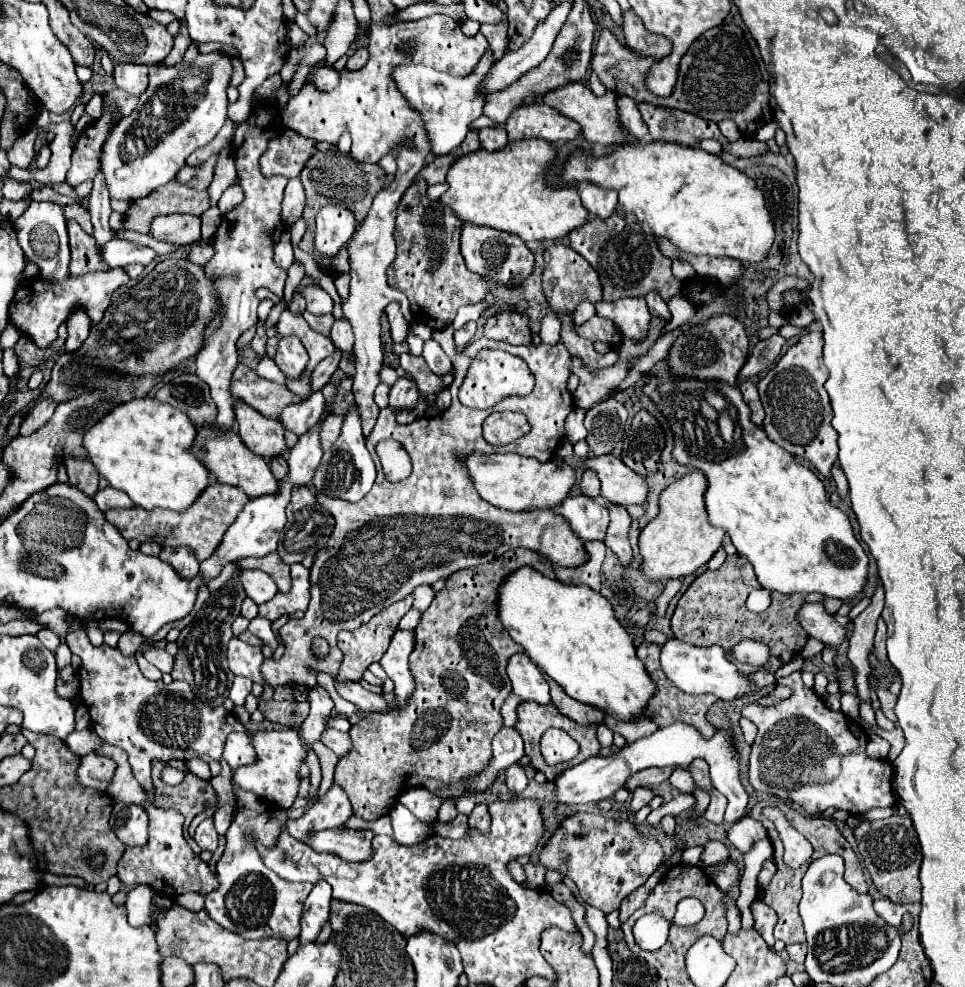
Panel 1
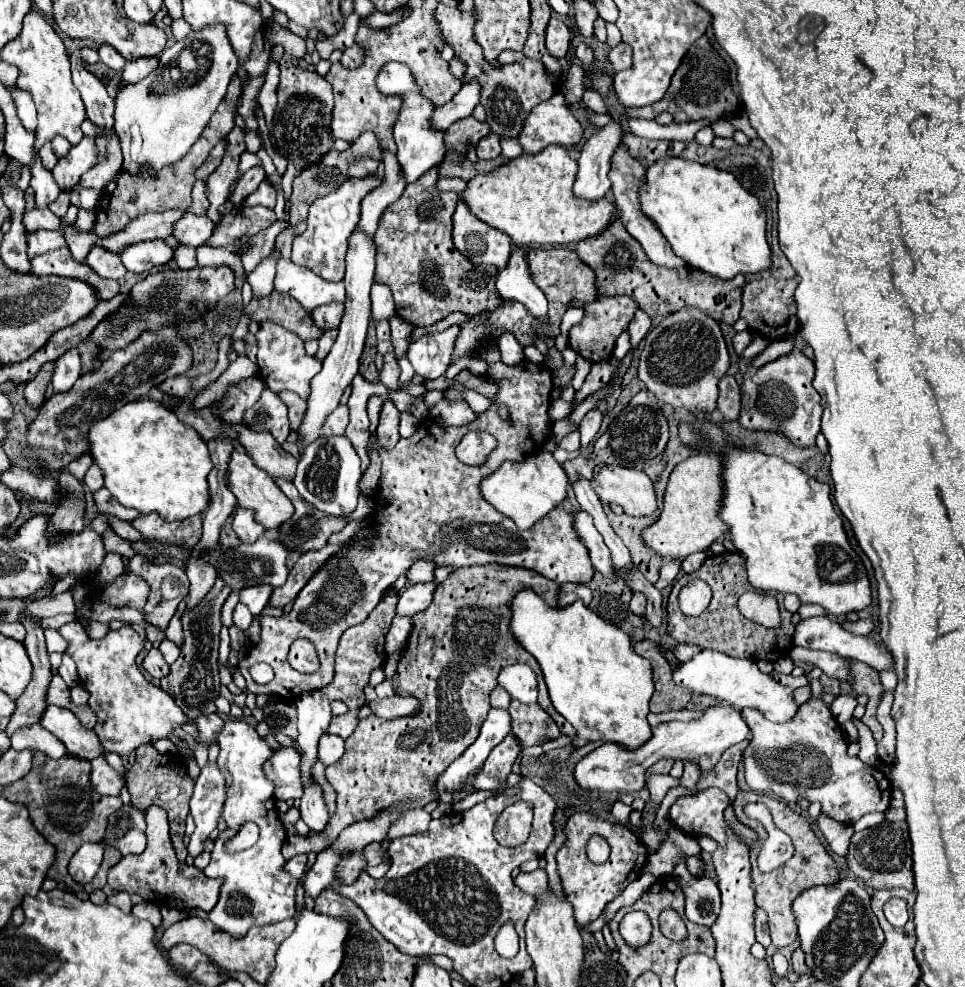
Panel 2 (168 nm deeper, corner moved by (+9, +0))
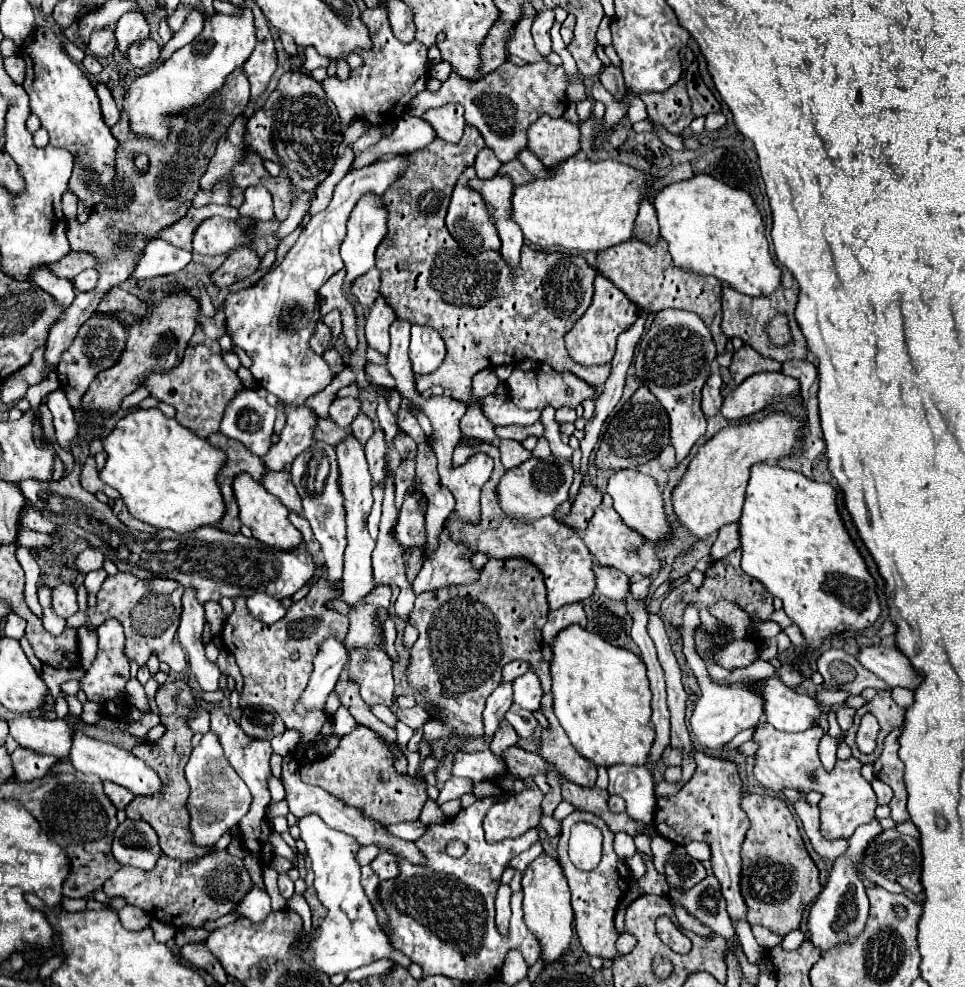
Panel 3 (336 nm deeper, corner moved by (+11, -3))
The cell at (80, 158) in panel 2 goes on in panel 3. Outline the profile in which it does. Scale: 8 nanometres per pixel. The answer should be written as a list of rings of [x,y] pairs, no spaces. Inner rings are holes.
[[[66,192],[62,198],[62,208],[64,208],[66,220],[76,220],[76,204],[78,204],[78,198],[72,192]]]

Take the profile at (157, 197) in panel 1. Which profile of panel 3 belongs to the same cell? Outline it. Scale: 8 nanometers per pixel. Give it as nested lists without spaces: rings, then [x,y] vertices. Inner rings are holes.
[[[236,68],[228,74],[224,86],[210,98],[206,98],[204,104],[194,106],[192,110],[178,114],[170,122],[170,134],[168,142],[160,144],[148,136],[134,134],[130,130],[128,114],[122,112],[120,120],[112,126],[112,134],[116,140],[120,140],[120,174],[128,174],[128,182],[132,182],[134,188],[134,200],[126,206],[126,210],[108,210],[106,206],[96,206],[90,214],[90,220],[86,224],[80,222],[68,222],[68,242],[72,250],[82,250],[100,260],[100,266],[96,266],[98,272],[98,284],[94,290],[86,294],[76,294],[72,306],[54,322],[50,328],[48,340],[46,340],[46,364],[58,366],[60,352],[64,352],[64,346],[76,338],[76,330],[82,326],[84,320],[88,320],[100,302],[100,298],[112,290],[114,286],[122,284],[132,270],[136,268],[136,262],[140,260],[146,244],[150,240],[156,240],[158,234],[178,222],[182,216],[186,216],[194,194],[200,190],[200,178],[206,172],[206,166],[214,154],[216,142],[224,136],[228,126],[234,122],[236,116],[240,116],[248,104],[250,98],[250,84],[242,68]],[[128,154],[148,154],[150,166],[146,172],[140,172]]]

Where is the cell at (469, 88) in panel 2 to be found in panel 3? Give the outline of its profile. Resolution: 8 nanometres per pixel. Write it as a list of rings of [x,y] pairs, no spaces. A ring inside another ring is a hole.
[[[404,112],[398,118],[396,130],[390,136],[382,136],[368,150],[360,152],[354,158],[350,170],[366,168],[366,166],[378,162],[384,156],[396,156],[396,154],[420,150],[420,148],[428,146],[428,142],[432,142],[434,138],[436,138],[436,132],[434,132],[434,128],[428,122],[424,122],[422,118],[416,118],[416,116],[410,116],[408,112]]]

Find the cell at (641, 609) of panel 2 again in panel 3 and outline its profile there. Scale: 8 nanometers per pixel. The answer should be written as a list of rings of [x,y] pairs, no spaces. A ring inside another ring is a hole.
[[[640,578],[640,580],[632,582],[632,586],[630,586],[630,592],[632,592],[634,600],[644,600],[644,598],[648,598],[650,584],[652,584],[652,578]]]

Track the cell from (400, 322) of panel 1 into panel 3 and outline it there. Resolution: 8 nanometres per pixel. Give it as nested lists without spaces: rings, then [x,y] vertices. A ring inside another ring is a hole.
[[[374,268],[374,270],[368,270],[366,274],[358,276],[356,282],[352,282],[350,290],[358,298],[358,302],[364,308],[368,308],[378,298],[378,294],[380,294],[378,288],[380,288],[380,272],[378,272],[378,268]]]

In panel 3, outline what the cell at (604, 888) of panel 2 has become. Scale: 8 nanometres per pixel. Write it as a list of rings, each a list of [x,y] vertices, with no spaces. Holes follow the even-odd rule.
[[[576,810],[574,814],[570,814],[568,818],[562,820],[562,834],[560,834],[560,842],[558,842],[558,862],[564,870],[564,876],[568,880],[570,892],[572,892],[572,910],[574,910],[574,928],[578,932],[580,944],[584,946],[588,956],[598,956],[602,960],[612,960],[616,958],[616,948],[614,942],[618,938],[616,928],[614,928],[614,914],[616,914],[616,906],[620,904],[620,898],[624,898],[624,894],[628,892],[630,880],[622,880],[620,876],[620,860],[614,854],[612,848],[614,842],[614,834],[608,830],[608,826],[604,824],[604,820],[600,820],[598,816],[590,814],[590,812],[580,812]],[[576,822],[592,822],[594,826],[600,828],[600,832],[604,834],[604,856],[600,860],[600,864],[590,870],[590,872],[582,872],[576,870],[576,866],[568,860],[568,836],[570,836],[570,826]]]

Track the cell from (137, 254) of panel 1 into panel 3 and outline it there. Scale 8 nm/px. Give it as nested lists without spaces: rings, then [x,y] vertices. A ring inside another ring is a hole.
[[[156,240],[148,244],[148,250],[144,250],[144,258],[136,264],[134,278],[154,278],[154,276],[166,276],[182,270],[192,260],[192,254],[186,250],[180,250],[172,246],[170,242]]]

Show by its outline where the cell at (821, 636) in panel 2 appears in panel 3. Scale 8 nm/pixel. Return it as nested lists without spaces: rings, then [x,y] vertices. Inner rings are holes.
[[[868,646],[858,654],[862,666],[882,678],[888,686],[900,686],[908,690],[916,690],[924,680],[910,664],[910,660],[896,648],[886,646]]]

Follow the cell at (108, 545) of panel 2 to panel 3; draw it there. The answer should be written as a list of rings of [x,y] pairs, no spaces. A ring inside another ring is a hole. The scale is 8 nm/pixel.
[[[88,546],[88,548],[76,558],[76,568],[78,568],[78,572],[86,574],[86,572],[90,572],[90,570],[102,568],[102,560],[104,560],[104,556],[100,554],[100,550]]]

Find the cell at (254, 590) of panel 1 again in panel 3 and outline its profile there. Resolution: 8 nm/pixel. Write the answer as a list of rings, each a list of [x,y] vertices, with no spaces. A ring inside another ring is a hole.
[[[254,594],[252,598],[248,598],[248,610],[256,620],[262,620],[266,624],[274,624],[286,614],[286,608],[282,606],[282,602],[268,594]]]

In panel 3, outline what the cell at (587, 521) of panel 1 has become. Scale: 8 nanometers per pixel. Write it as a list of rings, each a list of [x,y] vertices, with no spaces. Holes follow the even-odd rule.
[[[594,566],[598,592],[610,600],[626,600],[630,592],[630,580],[626,574],[618,570],[604,570],[602,566]]]

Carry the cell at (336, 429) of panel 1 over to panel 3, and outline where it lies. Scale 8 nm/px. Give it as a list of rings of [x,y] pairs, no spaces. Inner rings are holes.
[[[336,398],[330,406],[330,418],[342,428],[348,428],[358,414],[360,414],[358,398]]]

